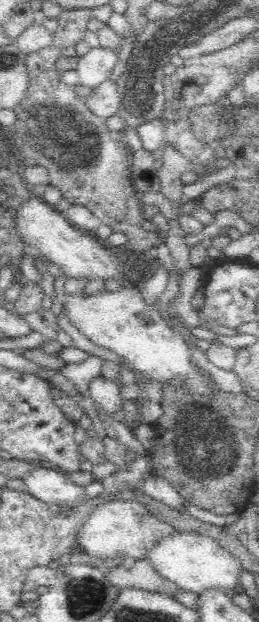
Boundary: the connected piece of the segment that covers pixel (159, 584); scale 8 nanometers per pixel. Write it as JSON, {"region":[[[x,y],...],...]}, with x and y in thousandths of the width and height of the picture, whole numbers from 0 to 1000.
{"region":[[[537,897],[506,912],[452,910],[440,916],[398,915],[409,929],[452,944],[533,944],[560,950],[614,950],[629,955],[660,957],[687,950],[687,944],[668,937],[633,932],[629,928],[583,915],[583,905],[552,897]]]}

